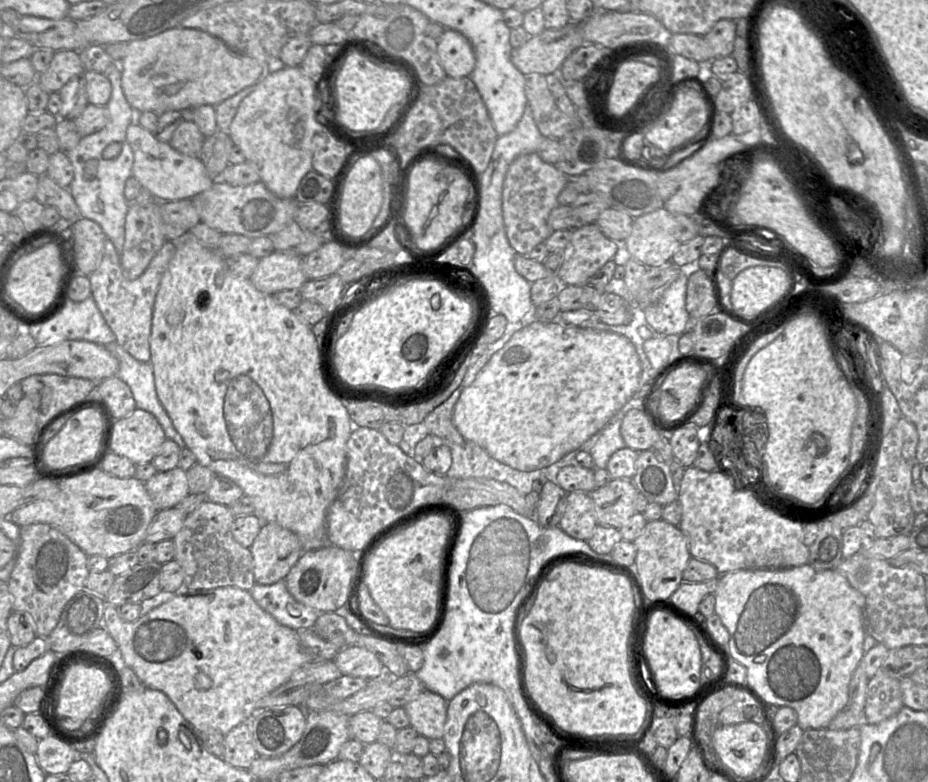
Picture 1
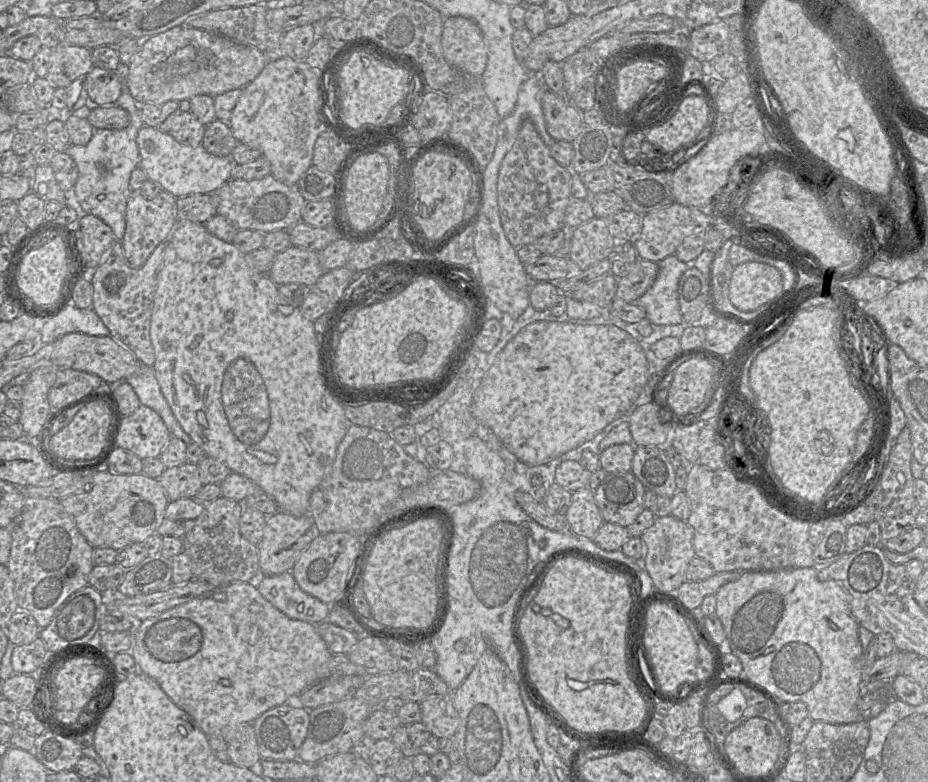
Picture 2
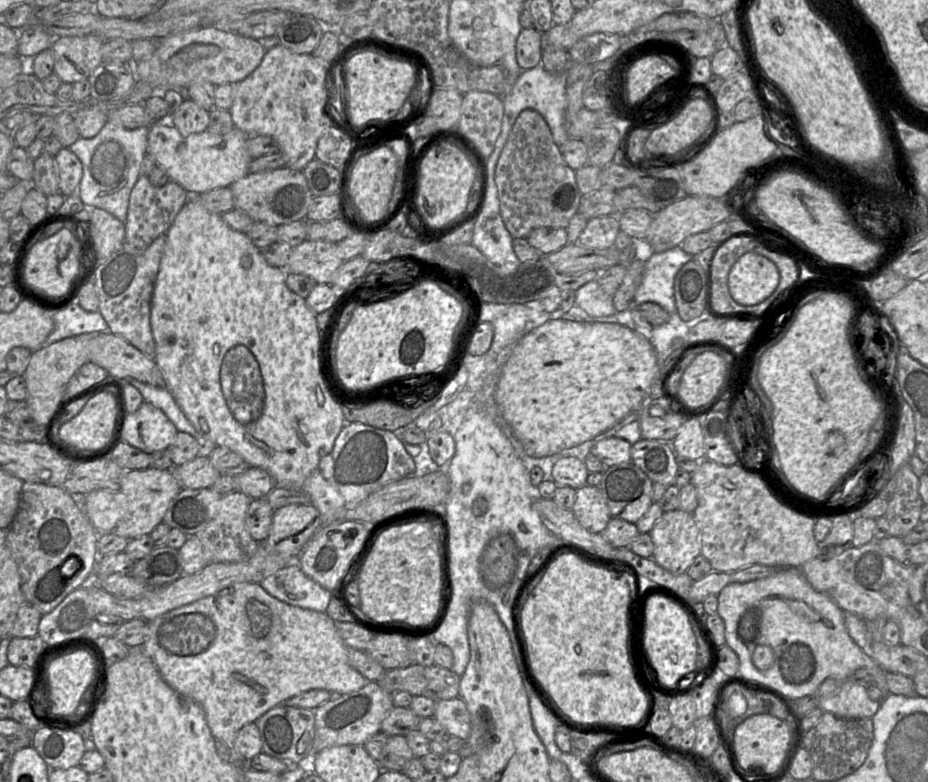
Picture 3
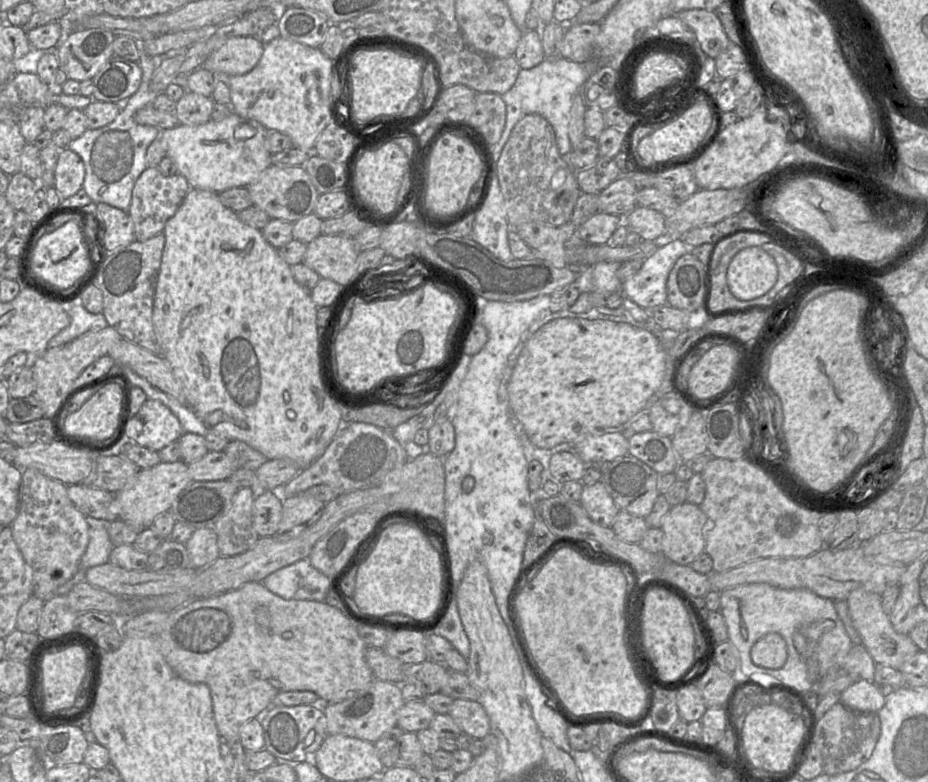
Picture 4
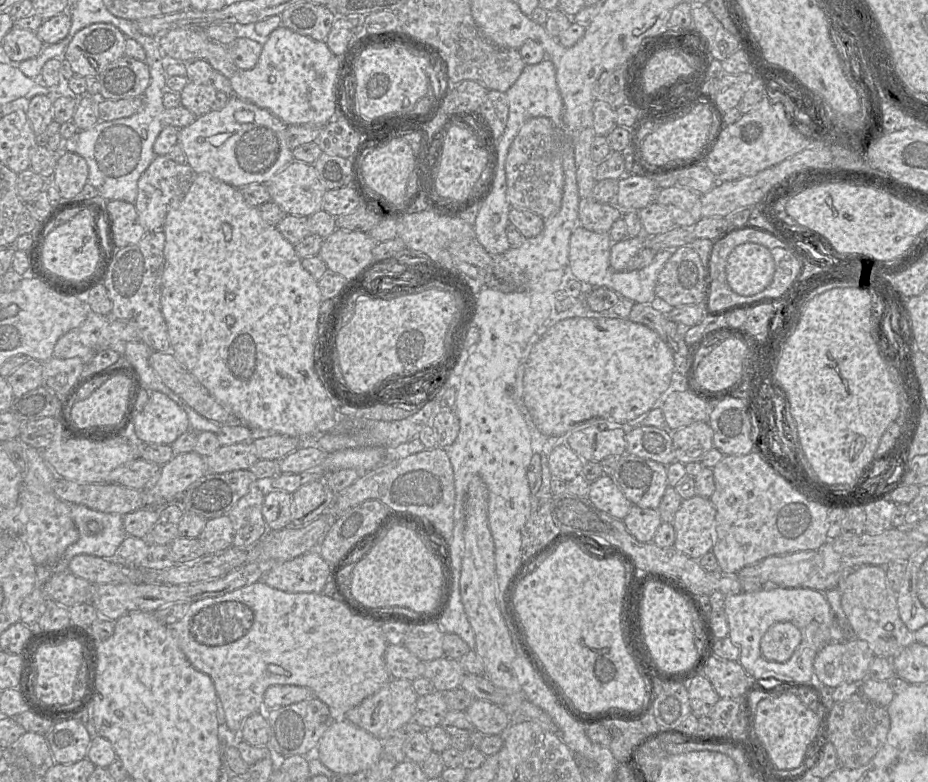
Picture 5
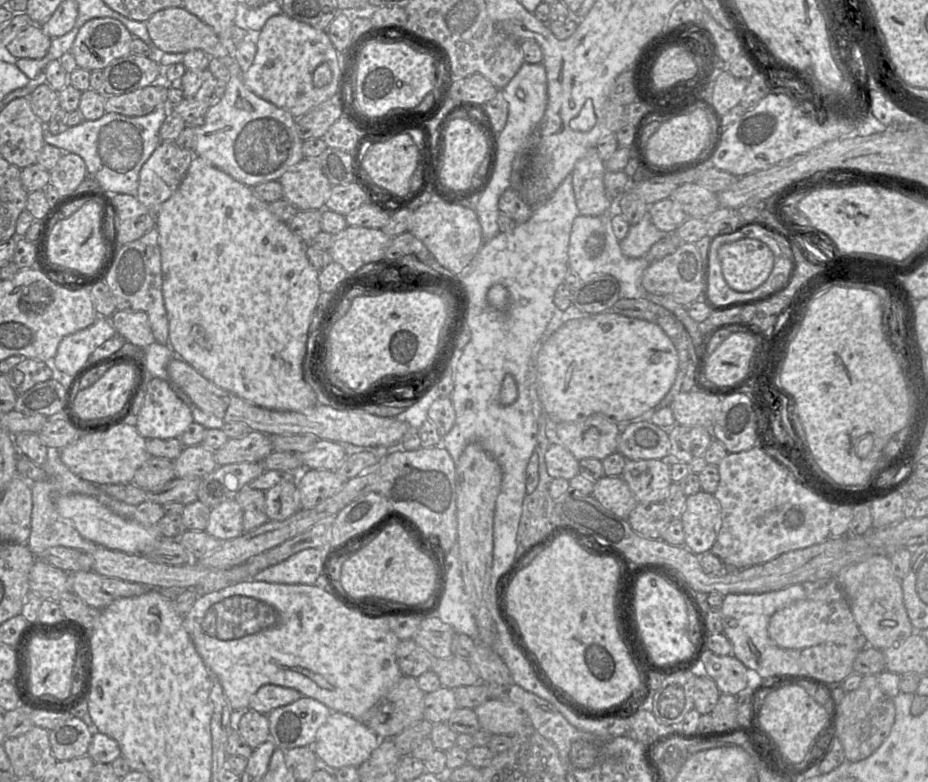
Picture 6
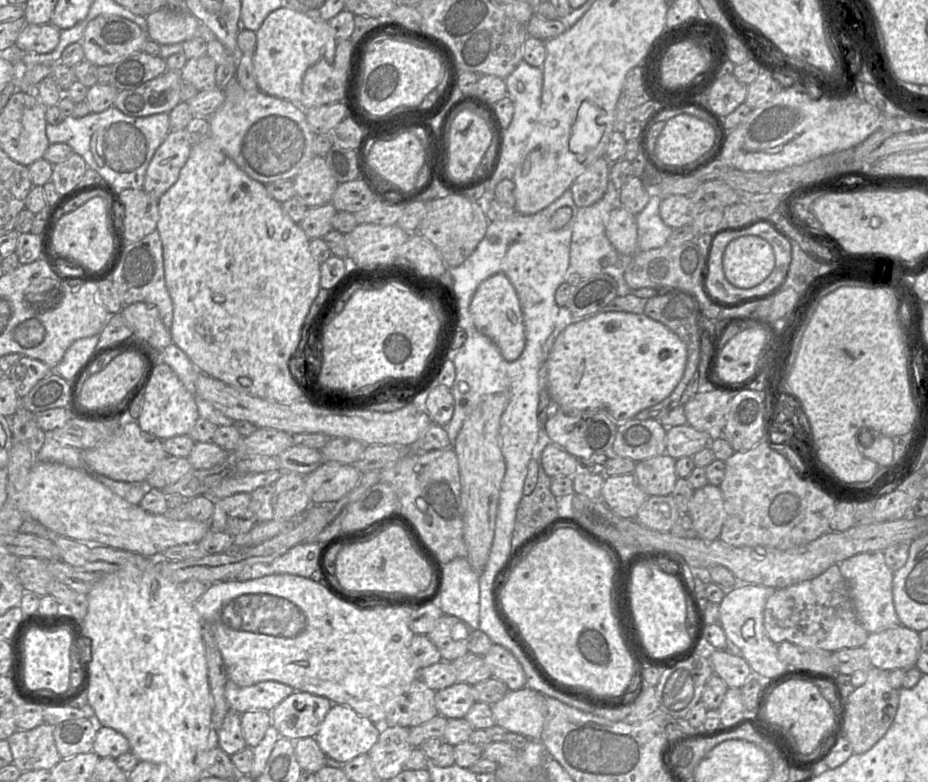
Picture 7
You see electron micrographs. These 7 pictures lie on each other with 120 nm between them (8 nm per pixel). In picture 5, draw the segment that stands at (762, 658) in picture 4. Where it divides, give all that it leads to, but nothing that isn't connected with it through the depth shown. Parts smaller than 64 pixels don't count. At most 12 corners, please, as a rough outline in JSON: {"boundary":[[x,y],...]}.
{"boundary":[[791,622],[769,627],[760,642],[762,656],[787,662],[802,641]]}

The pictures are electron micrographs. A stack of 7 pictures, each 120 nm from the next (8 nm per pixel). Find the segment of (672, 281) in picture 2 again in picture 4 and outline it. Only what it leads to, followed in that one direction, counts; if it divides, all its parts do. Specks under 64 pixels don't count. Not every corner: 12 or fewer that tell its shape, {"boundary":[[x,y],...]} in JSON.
{"boundary":[[661,240],[641,269],[622,282],[643,309],[667,303],[667,279],[690,248]]}

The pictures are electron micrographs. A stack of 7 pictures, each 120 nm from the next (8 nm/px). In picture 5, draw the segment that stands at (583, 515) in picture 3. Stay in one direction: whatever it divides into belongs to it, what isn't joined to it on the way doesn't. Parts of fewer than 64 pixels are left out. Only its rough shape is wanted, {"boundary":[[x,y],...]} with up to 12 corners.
{"boundary":[[608,475],[590,483],[588,498],[619,520],[632,506]]}

